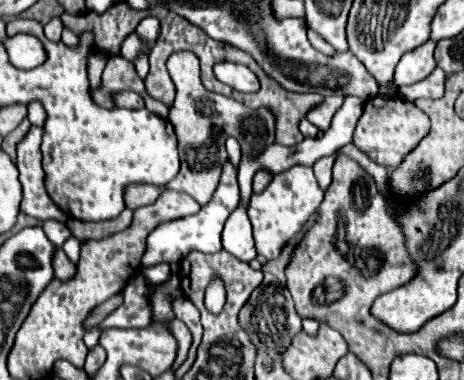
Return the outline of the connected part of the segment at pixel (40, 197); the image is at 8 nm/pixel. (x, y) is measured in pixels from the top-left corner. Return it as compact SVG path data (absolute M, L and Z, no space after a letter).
M31 126L27 136L17 144L17 166L21 166L21 184L23 184L23 200L21 212L33 216L41 222L57 220L67 222L67 214L57 208L57 204L47 196L43 186L43 168L41 168L41 126Z

